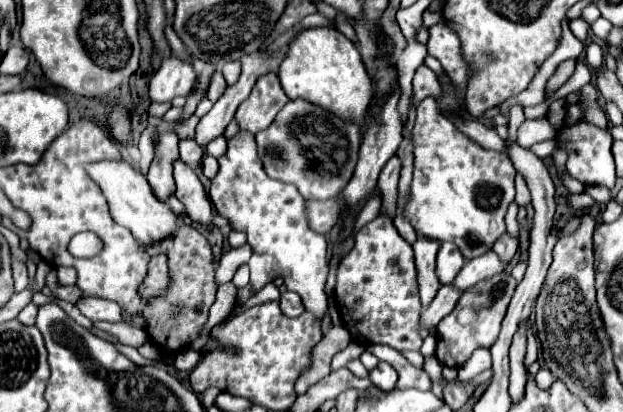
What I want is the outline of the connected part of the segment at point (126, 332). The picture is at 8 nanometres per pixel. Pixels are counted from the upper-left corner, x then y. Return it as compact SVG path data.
M97 321L95 323L97 329L103 329L111 335L115 335L119 339L119 343L123 345L131 345L131 347L139 347L147 341L147 333L144 329L135 327L126 322L110 323L105 321Z

